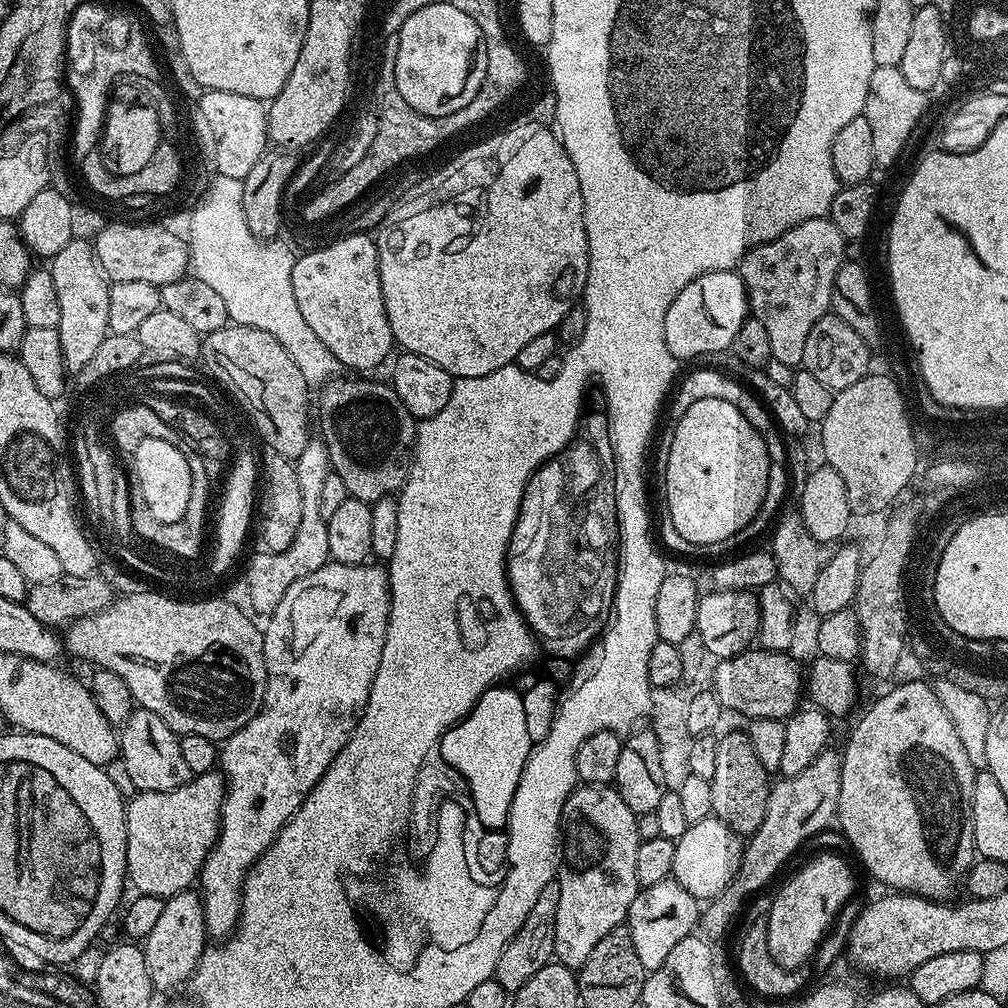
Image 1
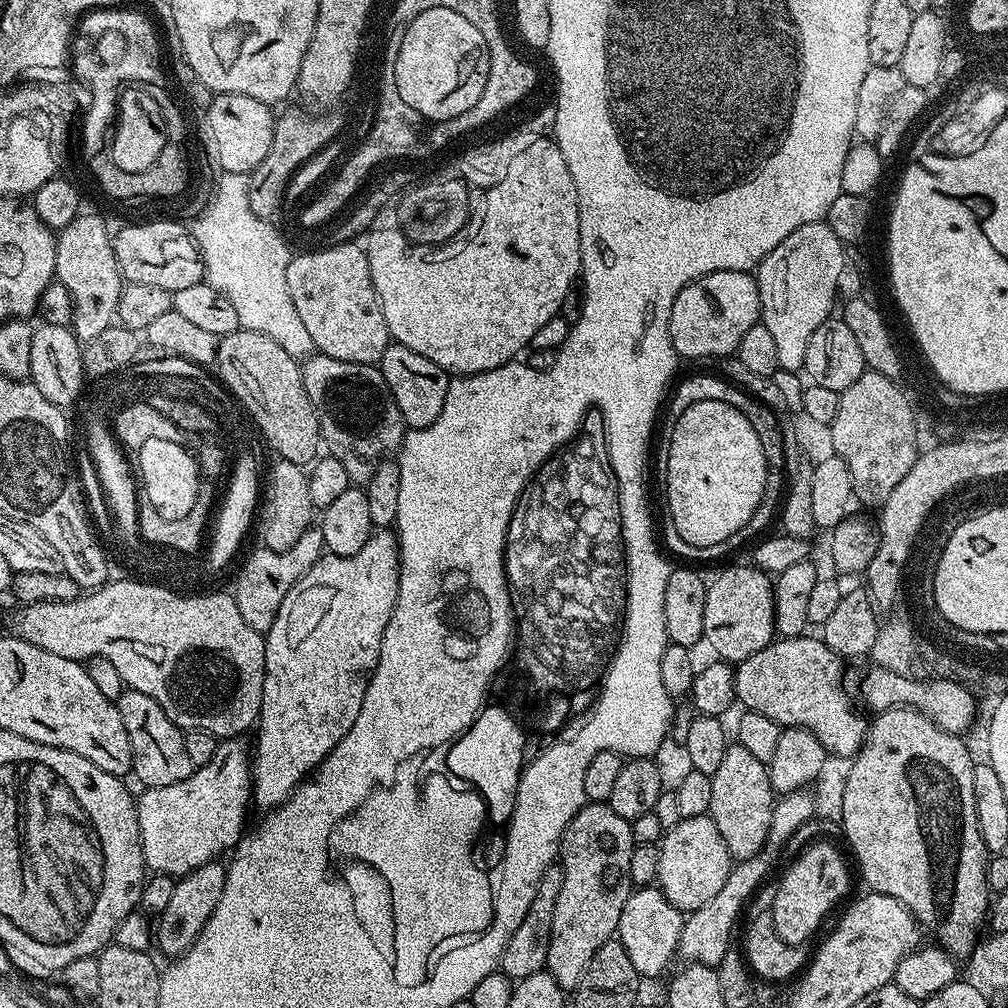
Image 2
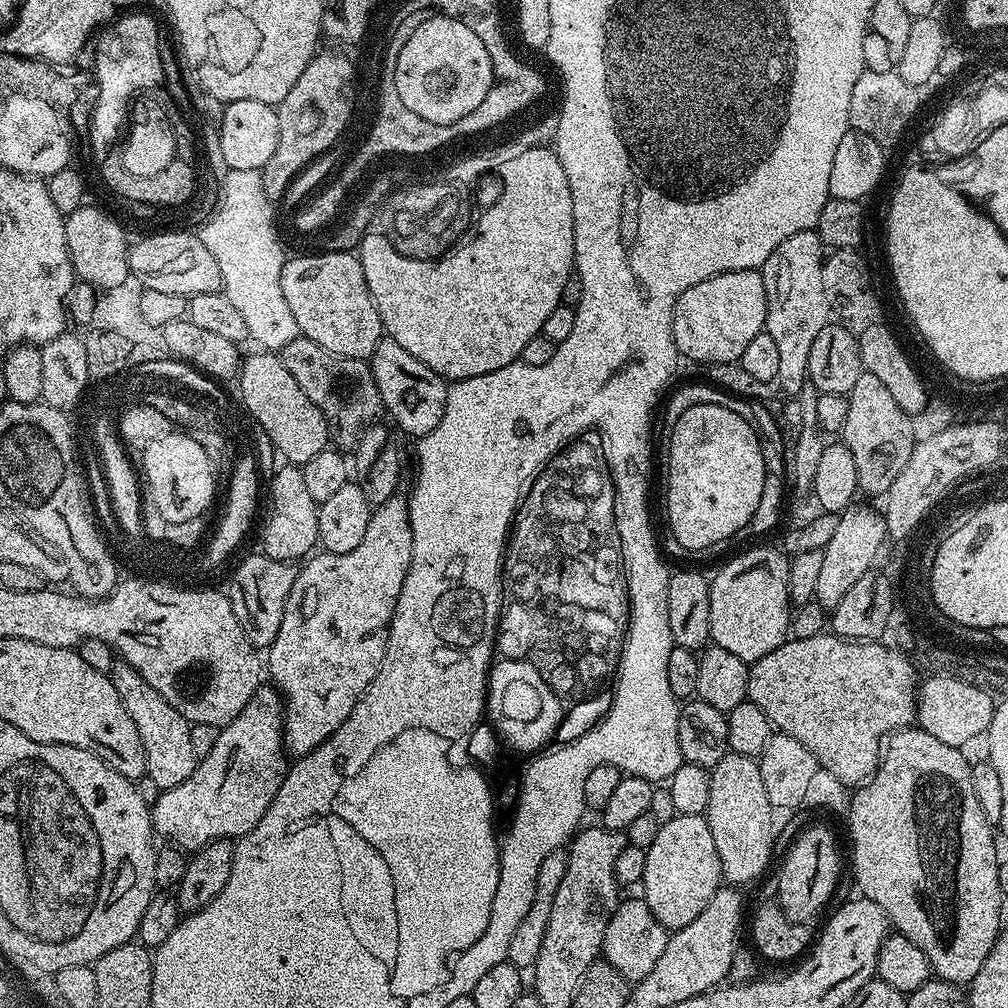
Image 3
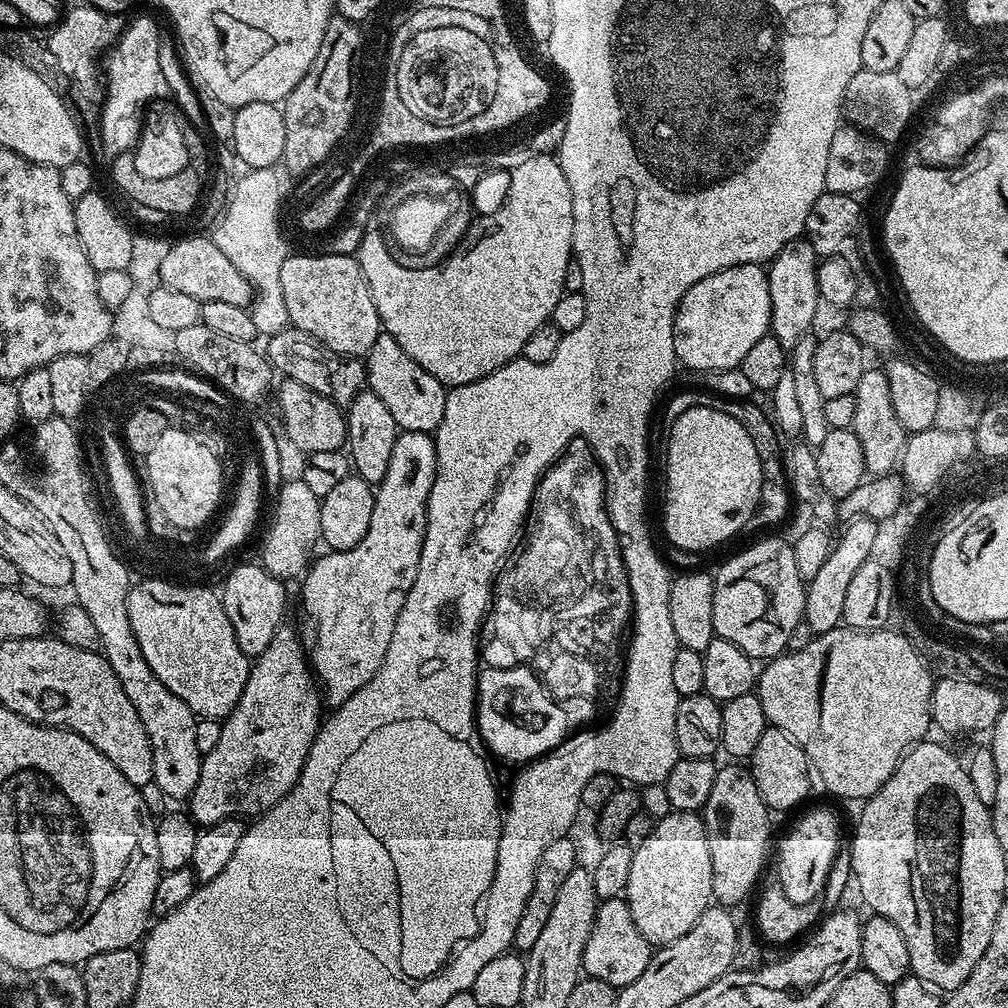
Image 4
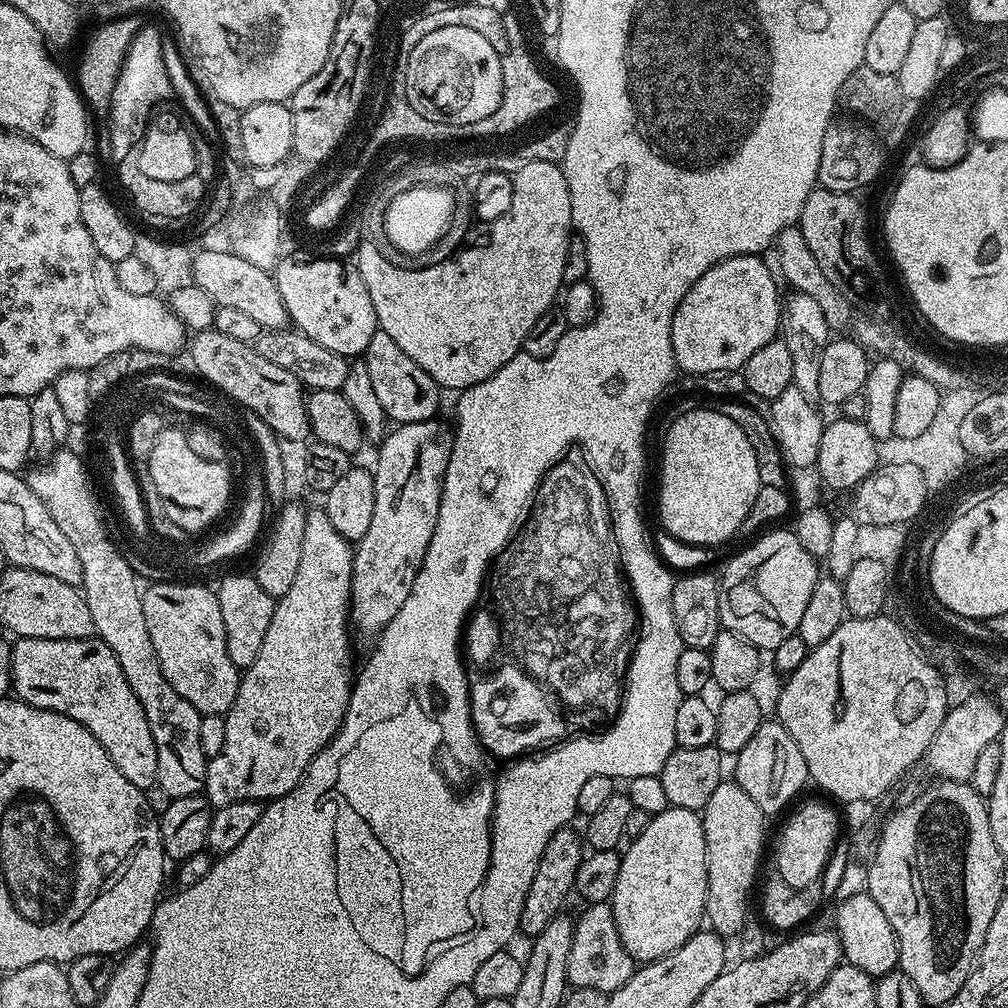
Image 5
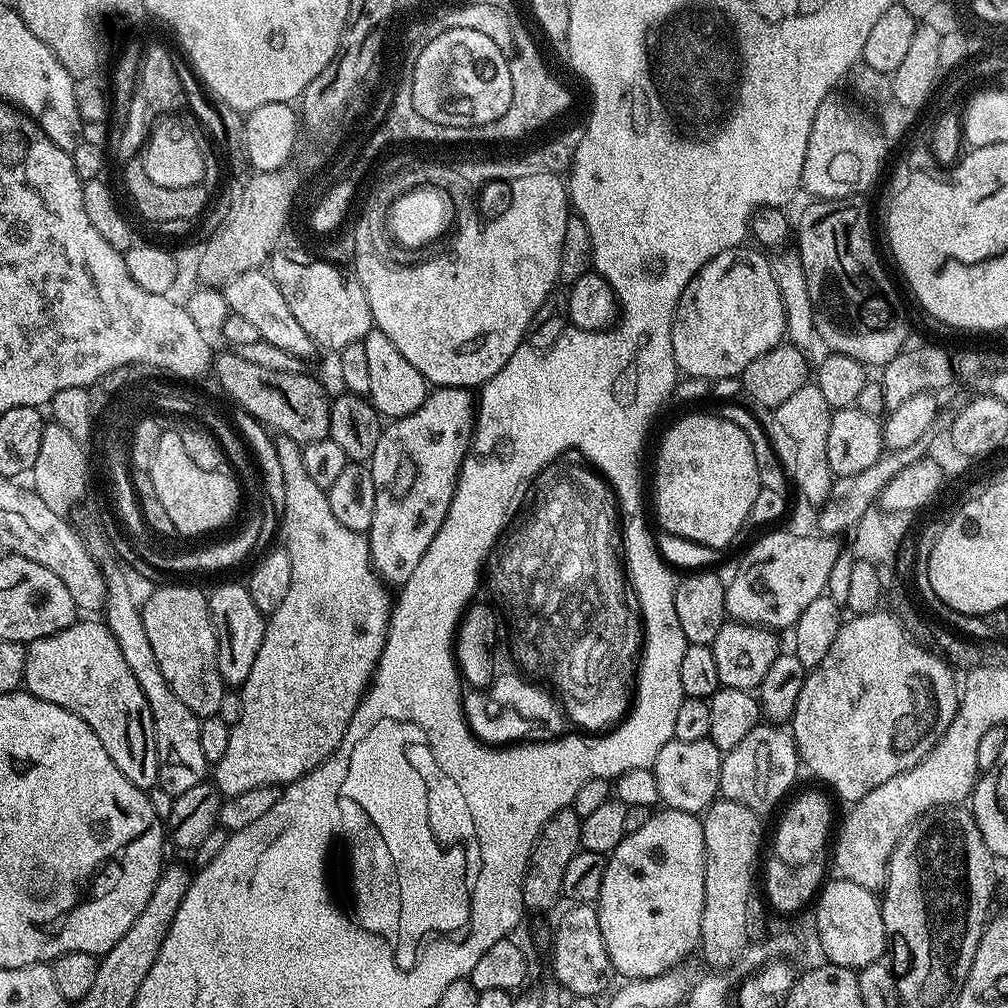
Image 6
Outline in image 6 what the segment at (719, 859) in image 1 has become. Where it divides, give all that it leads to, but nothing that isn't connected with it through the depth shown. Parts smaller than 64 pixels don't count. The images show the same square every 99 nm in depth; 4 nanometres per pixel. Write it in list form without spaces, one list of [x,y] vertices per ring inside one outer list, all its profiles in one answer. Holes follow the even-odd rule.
[[[682,810],[653,811],[650,822],[628,833],[618,842],[614,851],[607,853],[608,865],[606,866],[605,881],[602,882],[600,897],[594,905],[598,914],[598,926],[602,930],[602,942],[606,942],[606,952],[610,954],[613,973],[624,975],[628,980],[649,980],[663,972],[673,971],[693,951],[697,951],[702,930],[702,906],[704,905],[704,826],[699,815],[683,812]]]

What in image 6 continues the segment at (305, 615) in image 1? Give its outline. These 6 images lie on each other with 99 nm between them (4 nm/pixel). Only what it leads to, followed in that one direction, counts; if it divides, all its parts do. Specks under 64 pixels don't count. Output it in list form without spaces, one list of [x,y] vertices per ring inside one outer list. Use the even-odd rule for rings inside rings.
[[[436,388],[429,391],[426,402],[414,410],[414,414],[391,421],[381,431],[378,446],[370,461],[376,497],[374,498],[374,522],[366,533],[368,549],[372,555],[372,567],[385,585],[402,586],[414,574],[422,554],[430,550],[438,526],[446,518],[456,493],[460,467],[472,446],[472,434],[476,430],[478,404],[467,388]]]

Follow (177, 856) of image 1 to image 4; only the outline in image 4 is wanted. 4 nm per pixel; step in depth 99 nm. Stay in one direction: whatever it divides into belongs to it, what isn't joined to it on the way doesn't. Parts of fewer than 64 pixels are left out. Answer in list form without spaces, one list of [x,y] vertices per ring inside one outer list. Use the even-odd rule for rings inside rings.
[[[281,626],[274,634],[270,646],[251,661],[242,698],[229,716],[222,720],[222,738],[210,754],[202,757],[198,786],[186,801],[187,811],[197,825],[207,826],[233,818],[255,818],[268,808],[273,808],[298,782],[304,763],[310,754],[310,746],[320,733],[322,692],[318,681],[306,663],[306,652],[300,649],[300,640],[289,626]]]

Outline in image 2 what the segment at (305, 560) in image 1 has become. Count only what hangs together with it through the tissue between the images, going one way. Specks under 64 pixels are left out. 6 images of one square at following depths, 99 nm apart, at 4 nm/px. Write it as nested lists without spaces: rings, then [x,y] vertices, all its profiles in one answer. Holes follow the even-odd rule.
[[[318,526],[304,531],[302,538],[298,538],[298,542],[294,542],[290,550],[275,552],[269,548],[257,546],[245,558],[244,565],[241,566],[240,573],[236,576],[234,595],[242,618],[246,618],[246,622],[254,626],[254,630],[267,634],[288,591],[308,573],[310,566],[319,562],[325,552],[322,530]]]

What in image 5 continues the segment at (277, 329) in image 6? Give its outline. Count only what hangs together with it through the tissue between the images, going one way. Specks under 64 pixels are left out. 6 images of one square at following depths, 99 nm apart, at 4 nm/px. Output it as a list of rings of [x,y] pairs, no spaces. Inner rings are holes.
[[[197,251],[192,258],[192,283],[202,286],[202,290],[206,290],[206,294],[210,294],[210,298],[216,305],[243,310],[248,316],[254,318],[254,322],[260,324],[261,329],[289,327],[288,311],[278,294],[275,275],[271,271],[254,266],[253,263],[237,256],[233,251],[226,253]]]

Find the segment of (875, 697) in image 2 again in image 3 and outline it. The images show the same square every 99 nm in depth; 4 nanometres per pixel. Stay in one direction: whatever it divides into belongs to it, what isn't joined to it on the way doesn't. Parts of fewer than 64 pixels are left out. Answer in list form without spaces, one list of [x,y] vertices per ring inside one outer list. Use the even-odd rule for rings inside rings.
[[[929,675],[924,684],[919,685],[916,693],[915,723],[926,734],[946,742],[946,746],[960,748],[963,744],[975,741],[987,733],[994,711],[993,693],[986,688],[958,684],[953,680]]]

